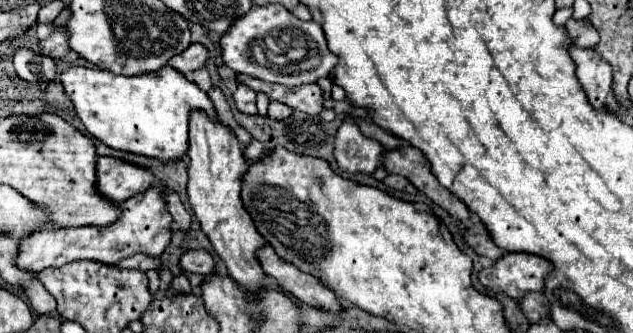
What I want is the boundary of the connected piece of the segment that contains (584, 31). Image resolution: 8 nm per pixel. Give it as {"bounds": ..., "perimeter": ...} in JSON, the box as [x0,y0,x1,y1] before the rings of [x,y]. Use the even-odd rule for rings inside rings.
{"bounds":[566,20,598,48],"perimeter":[[[568,20],[566,32],[578,48],[594,48],[598,44],[598,32],[586,20]]]}

